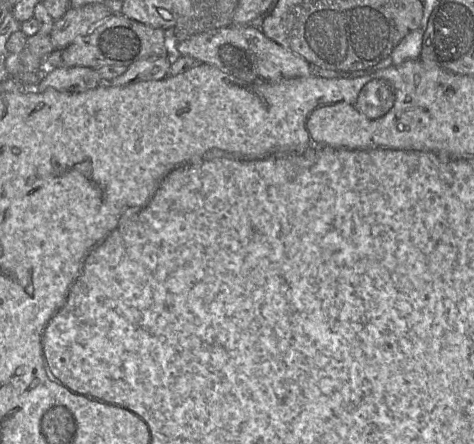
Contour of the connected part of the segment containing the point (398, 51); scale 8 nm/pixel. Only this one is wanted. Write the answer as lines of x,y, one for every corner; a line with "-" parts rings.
421,27
410,32
394,48
389,57
380,61
375,66
349,73
350,77
355,78
369,75
376,71
388,68
391,65
399,65
408,60
420,59
423,35
424,31

